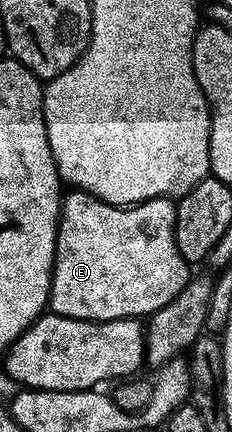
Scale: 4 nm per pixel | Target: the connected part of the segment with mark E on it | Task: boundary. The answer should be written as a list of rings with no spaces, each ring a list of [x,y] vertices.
[[[72,190],[63,197],[60,205],[60,222],[56,226],[56,260],[52,263],[52,292],[48,296],[51,311],[57,316],[69,316],[75,320],[123,320],[136,318],[143,314],[151,314],[166,306],[188,285],[190,279],[189,261],[178,250],[176,245],[176,204],[171,199],[143,200],[140,204],[121,206],[107,204],[105,200],[99,200],[88,192]]]

